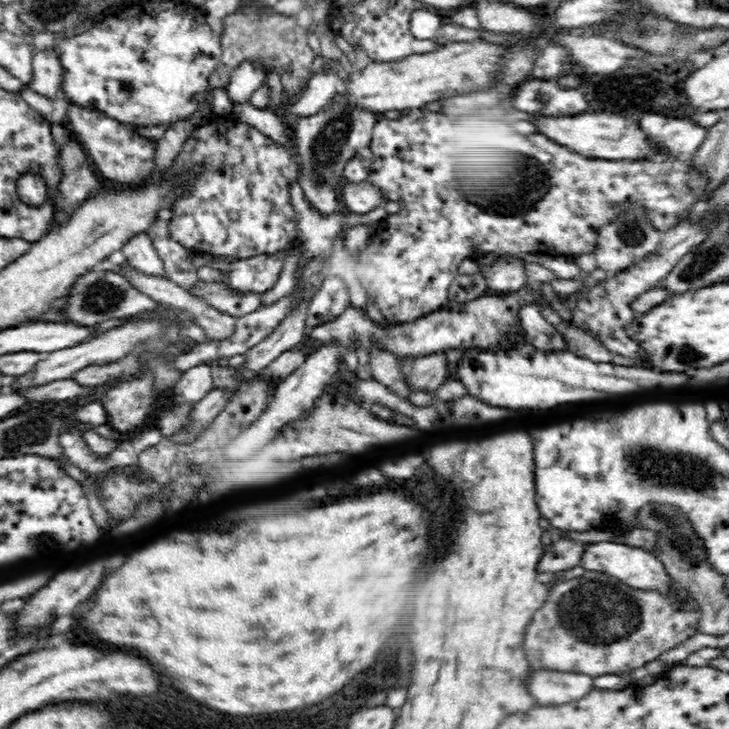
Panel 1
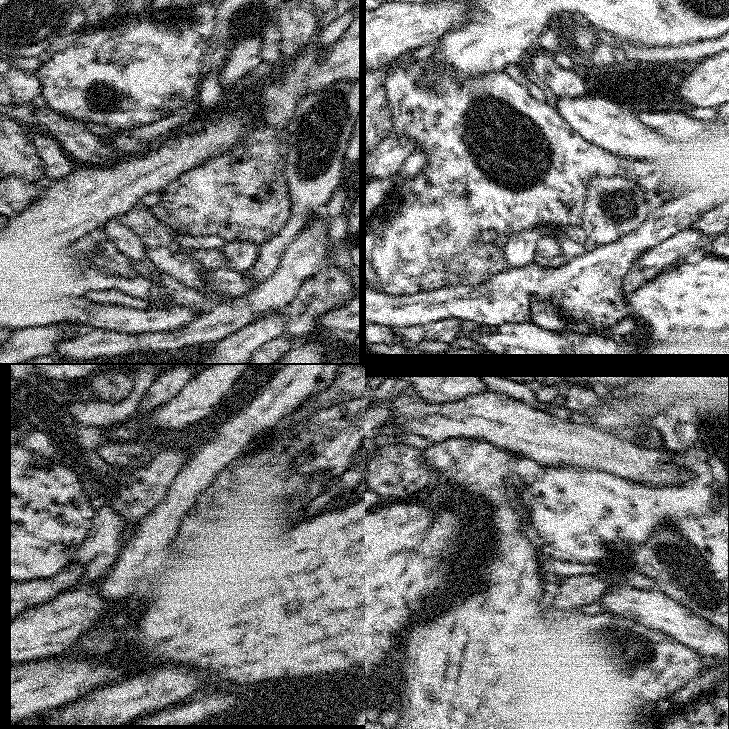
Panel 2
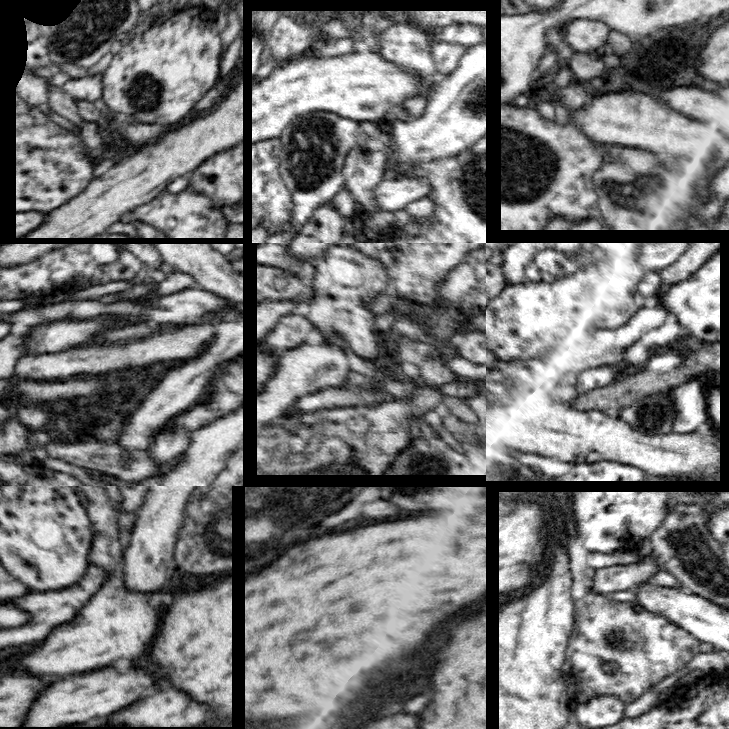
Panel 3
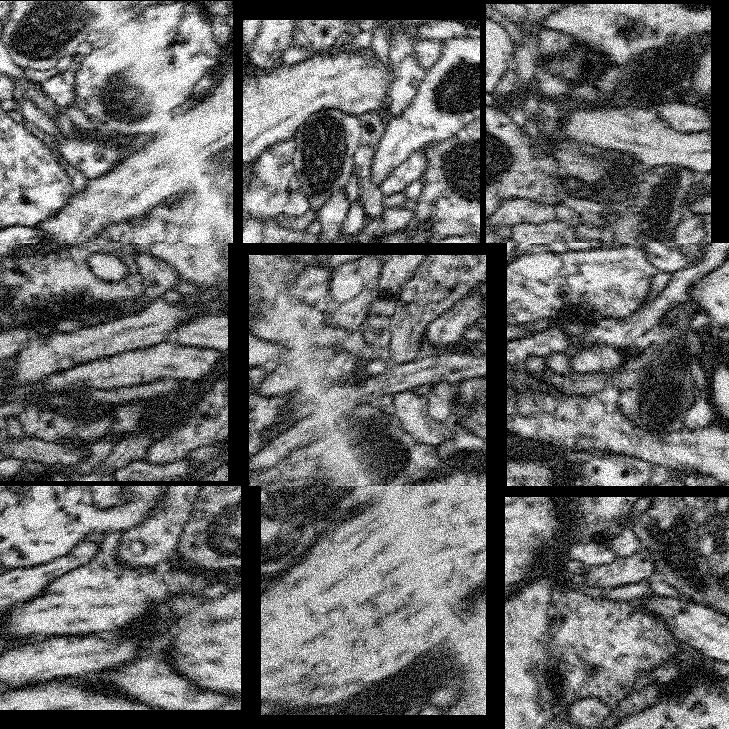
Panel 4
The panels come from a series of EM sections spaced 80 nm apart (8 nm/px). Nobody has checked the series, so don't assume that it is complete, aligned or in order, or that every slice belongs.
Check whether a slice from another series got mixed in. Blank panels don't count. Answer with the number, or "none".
none

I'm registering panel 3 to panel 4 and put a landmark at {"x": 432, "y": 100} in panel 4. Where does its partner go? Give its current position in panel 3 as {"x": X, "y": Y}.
{"x": 446, "y": 115}

